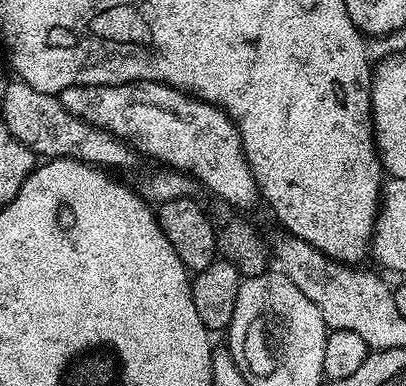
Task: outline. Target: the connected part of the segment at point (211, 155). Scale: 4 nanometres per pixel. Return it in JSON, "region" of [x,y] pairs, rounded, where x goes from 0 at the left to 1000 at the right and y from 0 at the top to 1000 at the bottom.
{"region":[[[372,215],[369,228],[340,228],[350,223],[293,223],[288,228],[170,228],[143,241],[140,251],[180,301],[195,301],[207,316],[227,326],[256,334],[278,352],[293,352],[313,368],[333,368],[342,396],[362,394],[379,412],[392,415],[392,427],[416,430],[421,438],[441,440],[466,451],[498,477],[510,477],[527,495],[525,505],[542,518],[557,518],[589,544],[603,544],[628,516],[638,516],[635,472],[626,464],[621,440],[606,417],[606,394],[596,383],[596,352],[586,342],[576,313],[534,275],[500,277],[488,311],[468,321],[468,352],[478,360],[478,383],[458,383],[458,290],[448,280],[416,280],[409,256],[424,249],[421,231],[406,218]]]}

